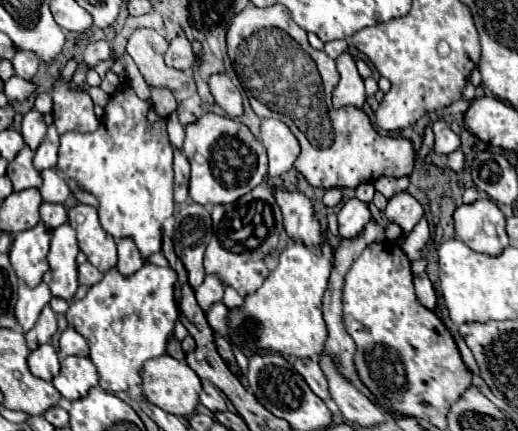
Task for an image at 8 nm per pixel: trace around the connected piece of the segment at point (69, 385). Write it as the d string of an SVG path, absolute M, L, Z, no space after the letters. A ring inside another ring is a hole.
M66 356L60 362L60 374L54 378L56 390L68 398L78 400L88 394L90 388L98 386L98 368L86 356Z

